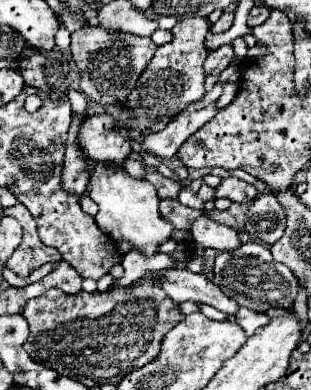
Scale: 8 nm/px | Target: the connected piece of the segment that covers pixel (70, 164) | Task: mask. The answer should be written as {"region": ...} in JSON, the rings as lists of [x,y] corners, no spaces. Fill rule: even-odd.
{"region":[[[73,113],[69,133],[67,133],[67,147],[65,147],[65,163],[63,163],[63,189],[71,191],[73,195],[83,195],[87,189],[89,177],[85,177],[85,165],[89,159],[81,149],[77,149],[77,133],[85,121],[85,115]]]}

